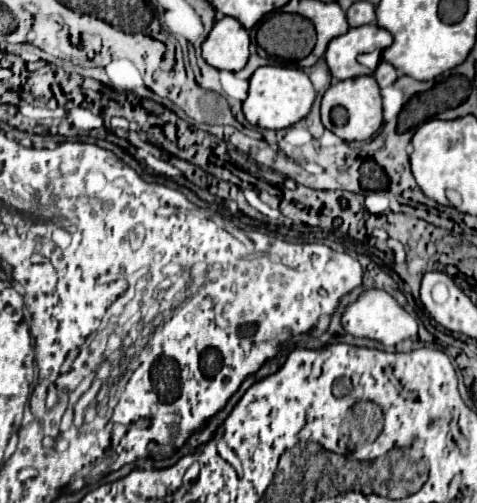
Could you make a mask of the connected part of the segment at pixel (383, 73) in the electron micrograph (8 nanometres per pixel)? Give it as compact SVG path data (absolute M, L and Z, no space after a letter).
M382 60L382 62L378 64L376 72L374 72L374 78L376 78L376 82L380 84L380 88L384 88L384 86L394 84L394 80L398 78L398 74L396 74L396 68L394 68L392 64L388 64L386 60Z

